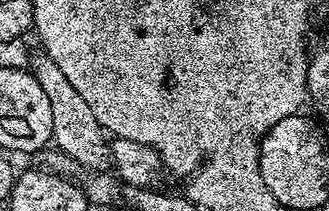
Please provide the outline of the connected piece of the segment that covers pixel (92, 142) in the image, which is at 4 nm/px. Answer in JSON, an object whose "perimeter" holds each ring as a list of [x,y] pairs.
{"perimeter":[[[32,52],[29,57],[29,69],[35,74],[37,83],[41,83],[41,91],[49,95],[49,107],[53,107],[51,141],[54,148],[65,151],[65,155],[77,159],[77,163],[81,163],[88,171],[102,170],[109,161],[109,147],[107,143],[103,144],[105,130],[97,123],[93,111],[89,111],[89,103],[85,103],[85,99],[81,99],[81,95],[73,91],[73,83],[65,79],[61,67],[57,67],[46,53]]]}

